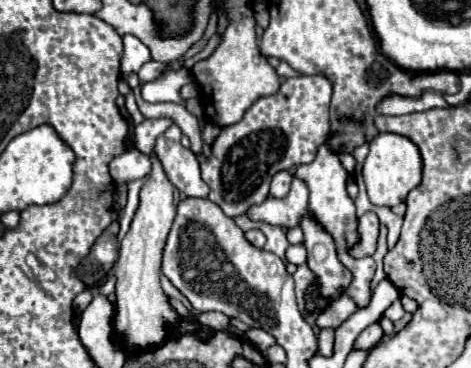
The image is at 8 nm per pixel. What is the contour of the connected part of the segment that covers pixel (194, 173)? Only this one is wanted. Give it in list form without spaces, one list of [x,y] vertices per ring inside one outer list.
[[[170,126],[154,146],[154,154],[162,162],[162,168],[168,176],[168,180],[186,196],[194,198],[206,198],[208,186],[200,178],[200,166],[190,148],[184,148],[180,144],[182,132],[178,126]]]

